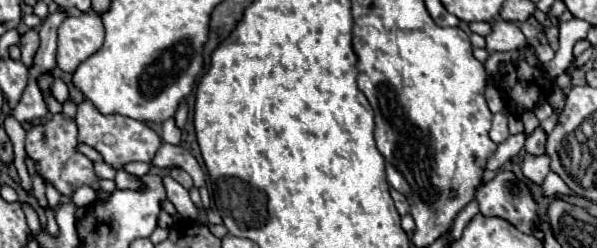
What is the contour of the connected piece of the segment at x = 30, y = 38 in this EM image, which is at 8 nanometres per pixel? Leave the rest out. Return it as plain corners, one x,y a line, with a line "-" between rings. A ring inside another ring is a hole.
27,30
23,36
21,36
21,42
19,42
19,48
21,48
21,62
31,68
31,60
39,48
39,34
37,30

